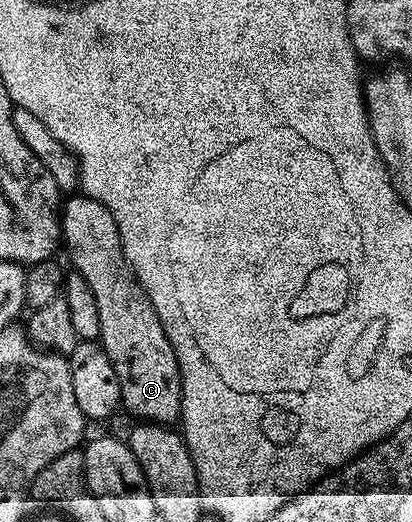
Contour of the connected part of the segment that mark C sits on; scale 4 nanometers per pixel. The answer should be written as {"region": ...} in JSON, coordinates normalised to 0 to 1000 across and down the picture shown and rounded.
{"region":[[[187,370],[155,383],[148,446],[155,479],[167,479],[177,502],[175,517],[199,527],[211,546],[221,546],[221,561],[231,561],[245,632],[240,655],[260,684],[269,684],[269,699],[279,699],[299,787],[362,814],[427,812],[439,801],[434,692],[357,561],[306,506],[279,416],[218,374]]]}

